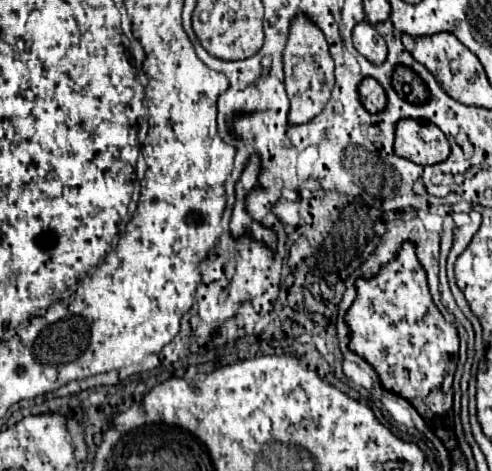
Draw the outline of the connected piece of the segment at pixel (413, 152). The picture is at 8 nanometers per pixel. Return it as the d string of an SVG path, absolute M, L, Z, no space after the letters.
M400 120L396 124L396 156L416 164L440 164L450 156L450 144L442 130L430 122Z

